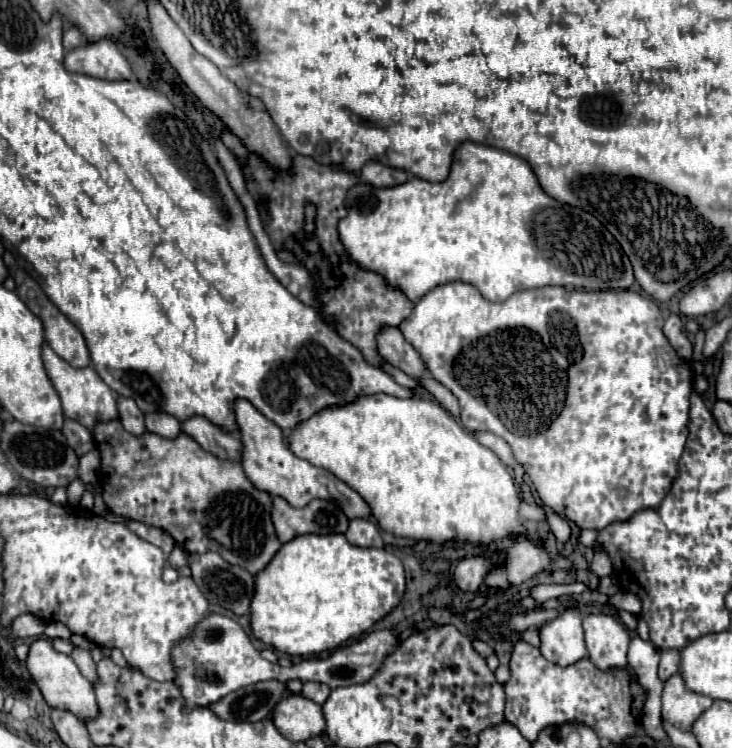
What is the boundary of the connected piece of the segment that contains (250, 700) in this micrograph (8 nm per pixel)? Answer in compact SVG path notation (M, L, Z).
M263 681L221 697L217 703L211 703L209 709L223 721L261 721L285 693L285 683Z

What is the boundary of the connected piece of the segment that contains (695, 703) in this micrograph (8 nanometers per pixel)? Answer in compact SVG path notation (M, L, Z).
M675 673L665 681L661 701L663 701L663 719L681 731L691 731L695 719L713 705L711 697L689 691L685 687L681 673Z

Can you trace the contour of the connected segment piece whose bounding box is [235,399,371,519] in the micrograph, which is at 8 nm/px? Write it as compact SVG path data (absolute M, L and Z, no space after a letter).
M245 399L235 401L235 415L243 439L241 465L257 489L267 491L271 497L283 497L291 507L303 507L313 499L325 499L325 501L335 501L343 509L343 513L347 513L349 519L371 517L369 505L357 491L347 487L341 479L337 479L327 469L315 467L309 461L295 457L295 453L289 449L287 435L273 421L263 417L249 401Z

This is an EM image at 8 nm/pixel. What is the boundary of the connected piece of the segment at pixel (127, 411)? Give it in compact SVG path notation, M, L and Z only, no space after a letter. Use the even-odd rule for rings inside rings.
M119 397L117 401L119 405L119 413L121 413L121 425L135 437L141 437L143 433L147 433L145 427L145 415L141 413L141 409L135 405L135 401Z

